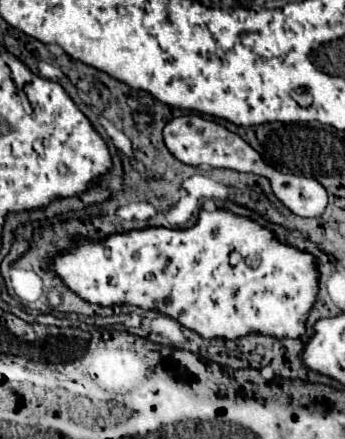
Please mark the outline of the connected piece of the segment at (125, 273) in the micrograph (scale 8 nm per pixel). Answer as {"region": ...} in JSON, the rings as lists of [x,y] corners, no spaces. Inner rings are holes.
{"region":[[[201,210],[197,224],[189,230],[147,228],[133,230],[129,234],[113,234],[105,242],[75,240],[71,252],[59,256],[53,262],[53,270],[67,284],[67,288],[71,288],[87,302],[103,306],[133,304],[145,310],[157,310],[165,316],[175,318],[179,324],[201,334],[203,338],[235,340],[237,336],[251,332],[271,334],[277,338],[297,338],[305,332],[307,312],[311,310],[317,294],[315,256],[281,244],[269,230],[261,228],[253,220],[233,220],[233,214],[229,212],[221,214]],[[231,252],[241,254],[241,262],[237,266],[229,264]],[[249,254],[257,254],[261,258],[261,264],[257,268],[245,264],[245,258]]]}

